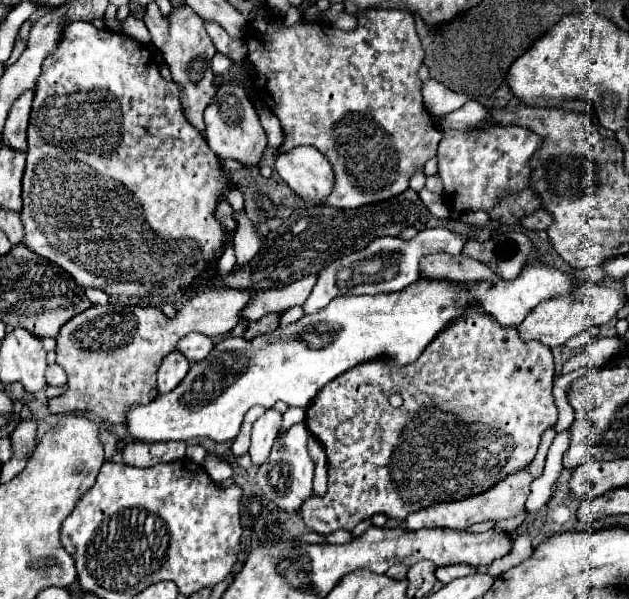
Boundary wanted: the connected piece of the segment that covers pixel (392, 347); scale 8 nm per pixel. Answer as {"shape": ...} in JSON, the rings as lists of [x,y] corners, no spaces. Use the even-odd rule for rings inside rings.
{"shape":[[[530,264],[518,278],[498,284],[456,284],[420,278],[400,292],[336,296],[326,308],[306,314],[286,328],[278,326],[272,334],[260,334],[252,340],[224,338],[206,360],[190,368],[172,392],[160,394],[148,404],[130,406],[126,412],[126,432],[132,442],[188,442],[202,436],[216,442],[234,440],[246,412],[256,404],[270,408],[282,400],[288,406],[310,406],[320,388],[358,362],[384,354],[394,358],[396,364],[414,362],[428,342],[452,318],[458,318],[470,302],[480,304],[500,324],[518,326],[534,306],[546,298],[570,294],[574,286],[566,274],[552,266]]]}

